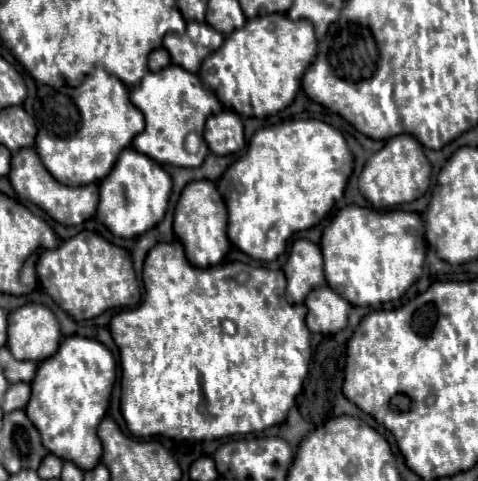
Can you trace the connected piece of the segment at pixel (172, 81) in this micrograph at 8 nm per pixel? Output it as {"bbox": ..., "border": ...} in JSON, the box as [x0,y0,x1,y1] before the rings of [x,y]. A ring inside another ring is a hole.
{"bbox":[130,65,220,167],"border":[[[168,65],[168,69],[162,69],[160,73],[148,73],[132,91],[130,91],[132,103],[142,111],[146,119],[146,129],[136,135],[132,147],[138,153],[144,153],[146,157],[152,157],[156,163],[170,163],[176,167],[198,167],[202,165],[204,157],[208,155],[208,147],[202,141],[202,131],[208,115],[220,111],[220,103],[210,93],[202,81],[188,73],[186,69],[180,69],[180,65]],[[188,133],[196,133],[202,141],[200,151],[196,155],[186,153],[184,149],[184,137]]]}

